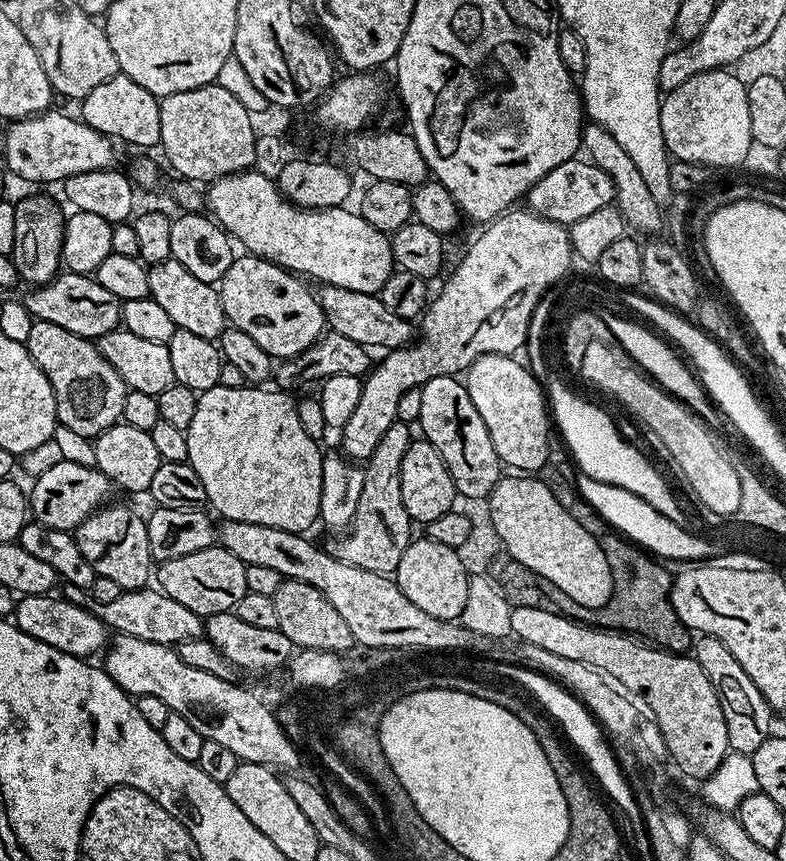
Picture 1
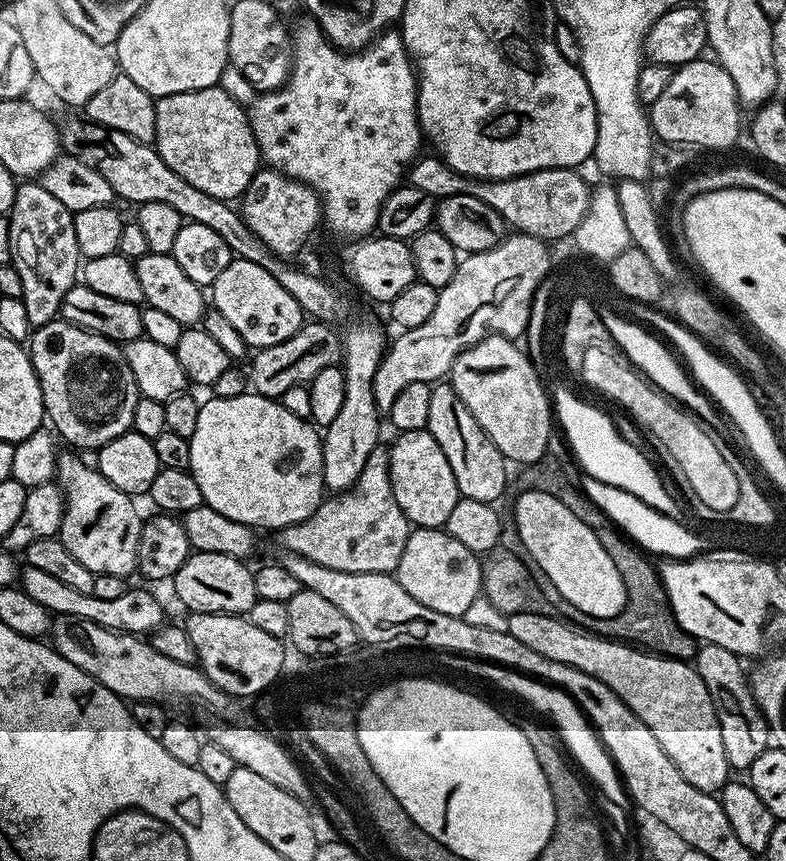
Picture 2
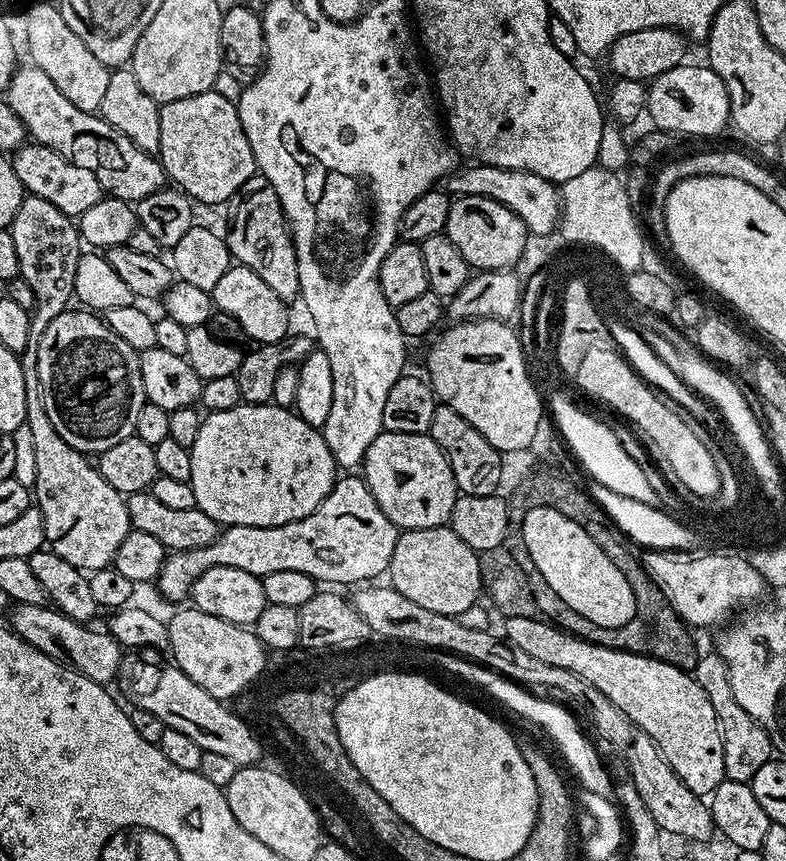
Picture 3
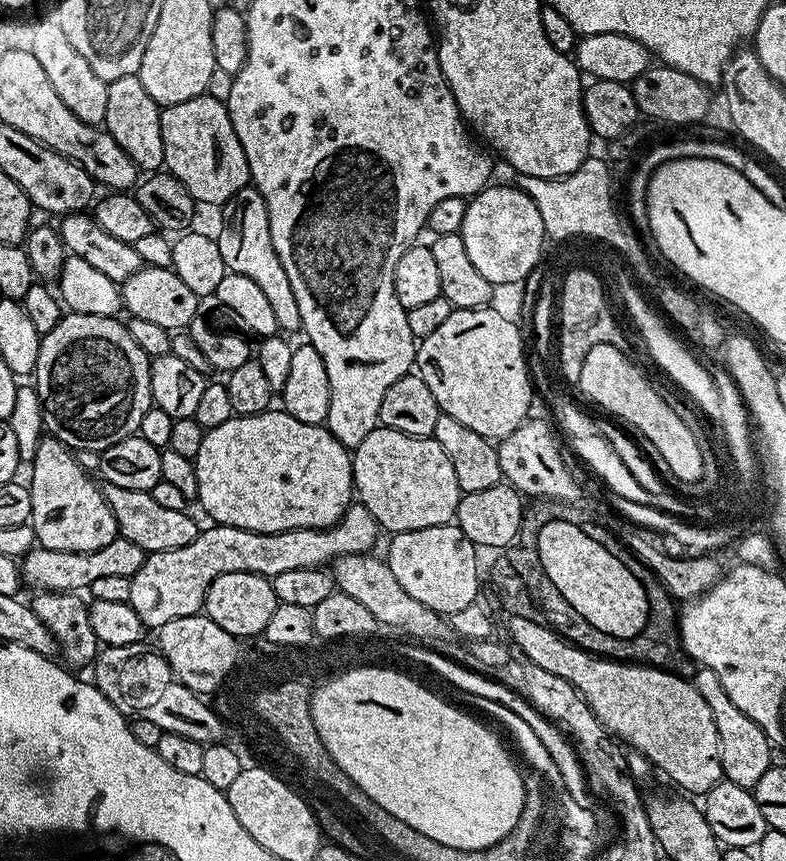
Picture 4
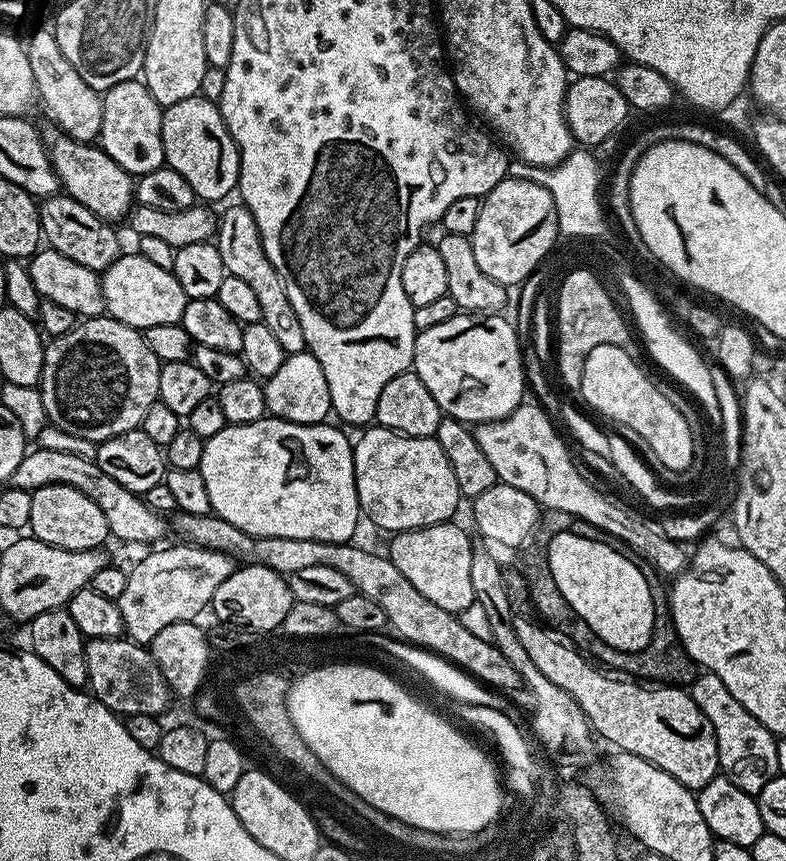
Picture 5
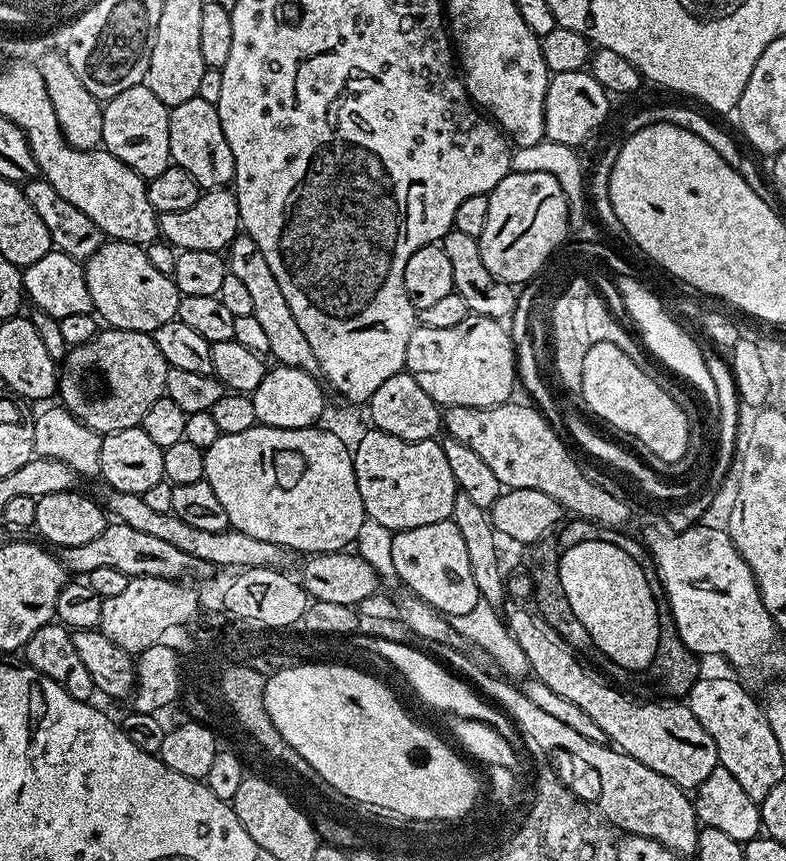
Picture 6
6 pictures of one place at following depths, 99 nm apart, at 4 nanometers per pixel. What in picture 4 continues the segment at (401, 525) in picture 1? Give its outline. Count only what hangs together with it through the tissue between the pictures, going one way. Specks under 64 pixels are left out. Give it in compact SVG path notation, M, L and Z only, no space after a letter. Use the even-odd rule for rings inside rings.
M359 502L349 504L340 523L330 528L299 528L285 532L251 532L225 524L205 527L190 542L190 546L178 546L178 550L149 552L142 562L142 570L134 574L130 582L128 604L142 618L145 629L159 630L174 618L197 615L204 607L206 590L210 582L222 574L249 572L269 578L285 570L324 568L346 554L371 553L376 544L378 525L376 519Z

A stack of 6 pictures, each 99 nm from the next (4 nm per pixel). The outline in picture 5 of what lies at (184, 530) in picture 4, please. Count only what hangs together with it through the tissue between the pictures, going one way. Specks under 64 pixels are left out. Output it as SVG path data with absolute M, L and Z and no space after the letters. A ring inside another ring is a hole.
M39 446L33 448L33 452L32 449L25 451L18 470L14 470L11 487L33 493L47 484L74 486L74 490L86 494L86 498L90 498L90 502L94 502L94 506L102 510L109 533L128 544L155 545L160 542L155 540L169 535L169 521L153 510L137 493L126 490L126 486L118 486L118 482L114 482L114 478L110 478L110 474L106 474L106 470L102 470L102 466L98 466L95 459L78 458L78 454L65 454L63 450L46 450Z

